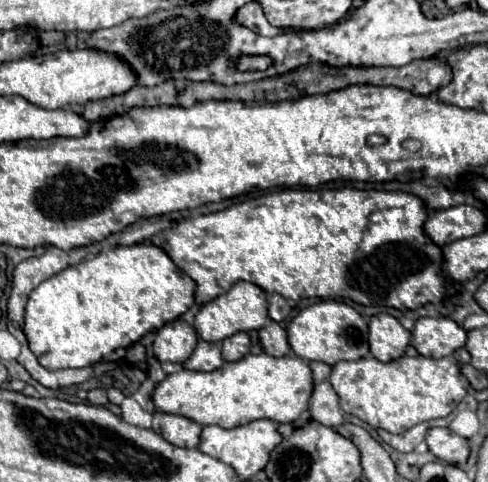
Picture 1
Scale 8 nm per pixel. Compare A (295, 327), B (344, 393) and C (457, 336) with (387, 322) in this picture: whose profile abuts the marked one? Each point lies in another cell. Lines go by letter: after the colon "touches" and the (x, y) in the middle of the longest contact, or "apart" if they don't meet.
A: touches (367, 337)
B: touches (387, 361)
C: touches (411, 335)

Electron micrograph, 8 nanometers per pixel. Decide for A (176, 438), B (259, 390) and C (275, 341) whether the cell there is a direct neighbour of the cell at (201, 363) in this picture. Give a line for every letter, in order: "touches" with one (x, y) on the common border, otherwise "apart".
A: apart
B: touches (203, 371)
C: apart

